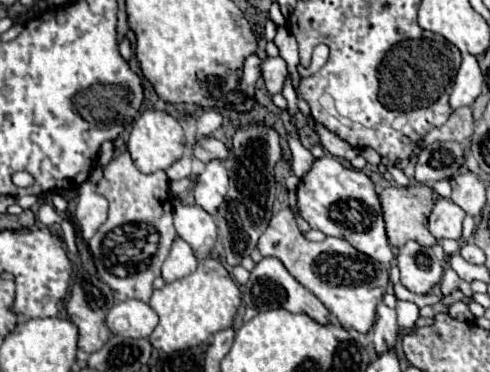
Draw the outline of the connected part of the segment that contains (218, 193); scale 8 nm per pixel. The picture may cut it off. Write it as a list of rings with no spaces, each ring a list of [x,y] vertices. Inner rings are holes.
[[[211,160],[205,164],[205,170],[199,174],[197,184],[193,188],[195,202],[203,206],[209,214],[215,214],[219,204],[223,202],[229,186],[229,174],[221,160]]]

